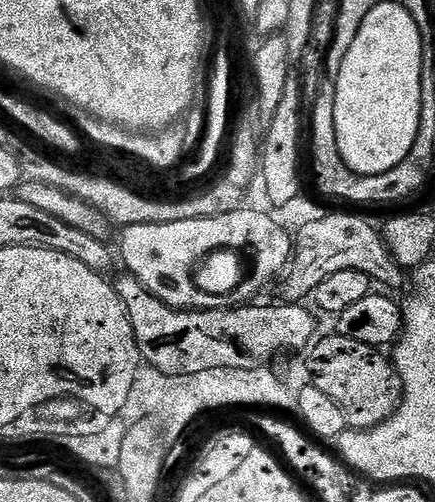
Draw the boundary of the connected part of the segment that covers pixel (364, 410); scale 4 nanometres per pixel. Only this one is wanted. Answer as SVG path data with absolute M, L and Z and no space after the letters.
M338 335L322 337L309 349L313 384L345 411L345 419L352 430L372 429L389 420L403 402L403 383L394 360L374 345L357 343L357 339Z

